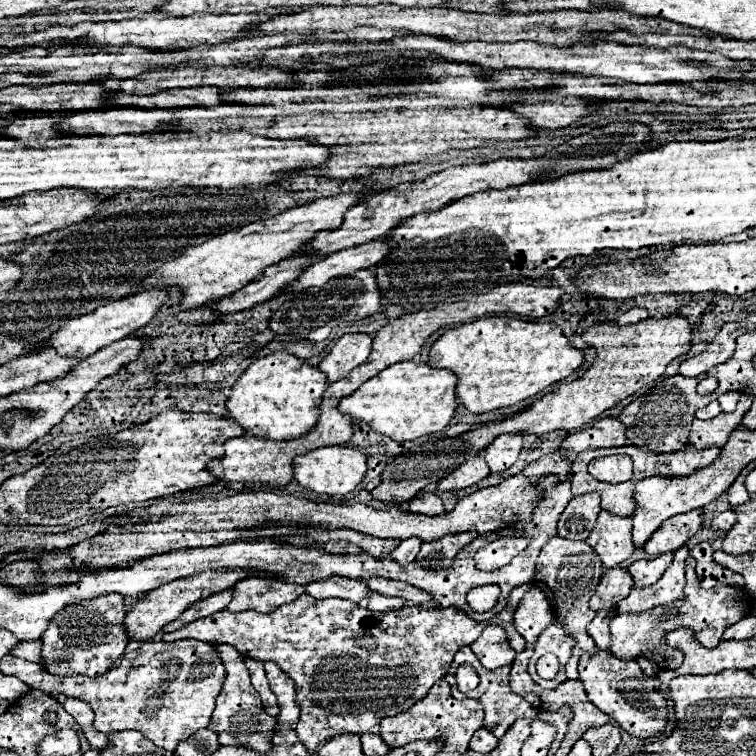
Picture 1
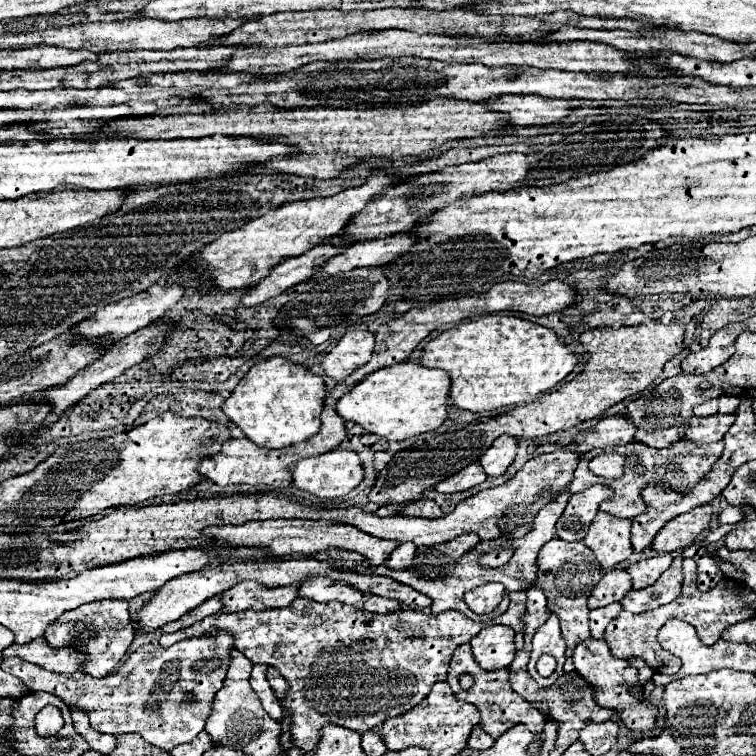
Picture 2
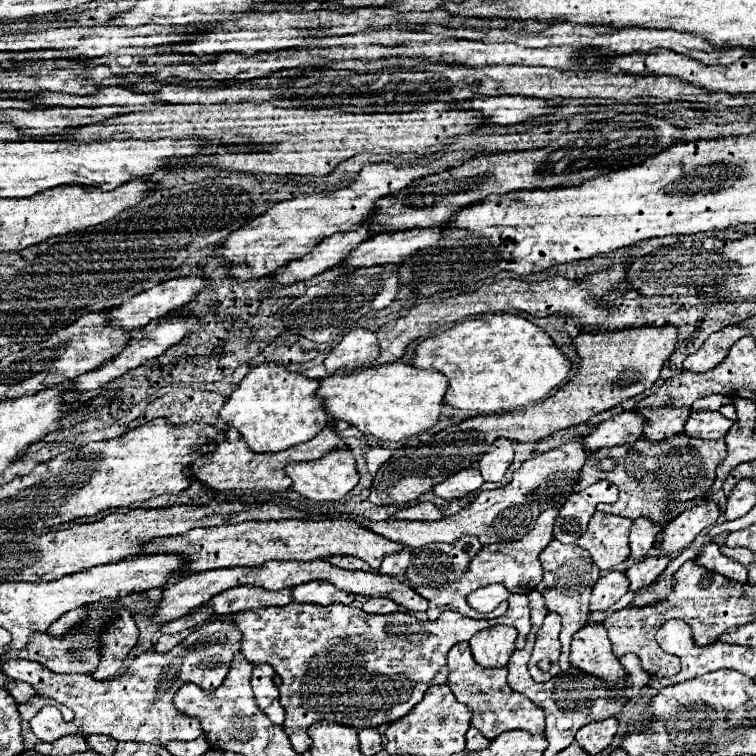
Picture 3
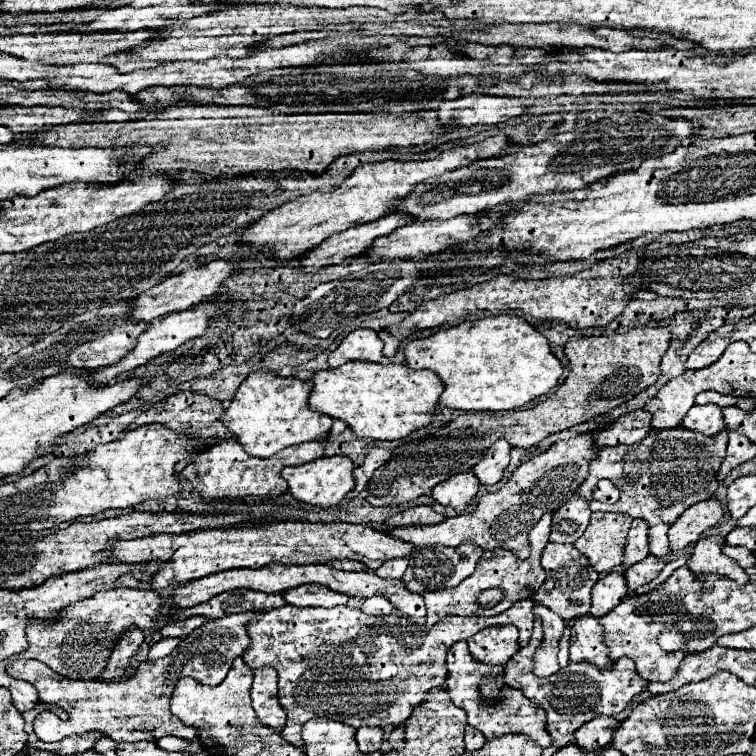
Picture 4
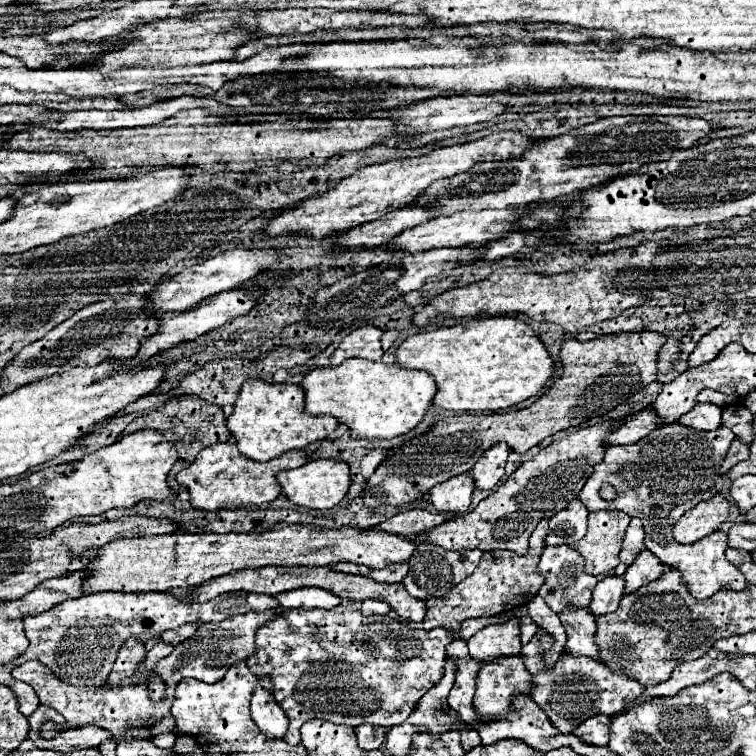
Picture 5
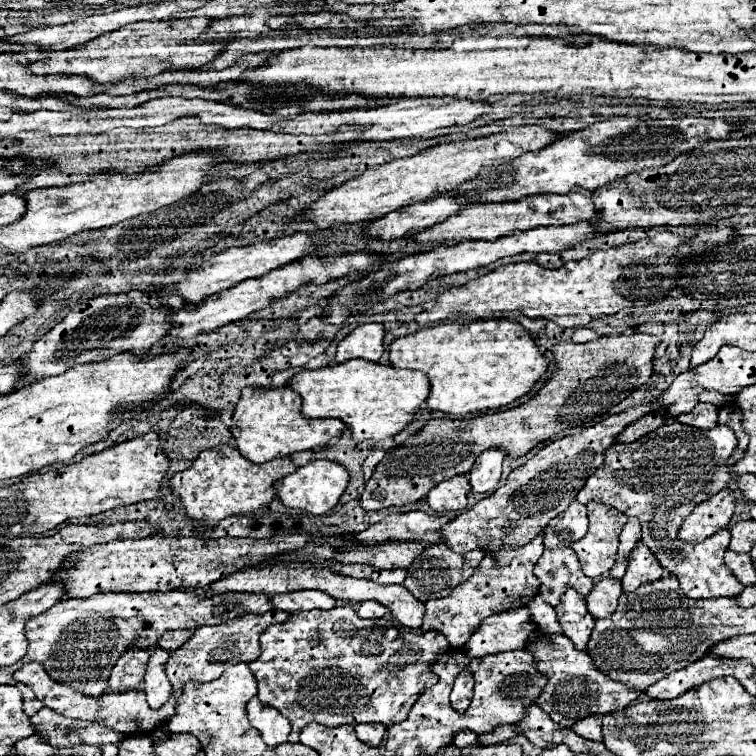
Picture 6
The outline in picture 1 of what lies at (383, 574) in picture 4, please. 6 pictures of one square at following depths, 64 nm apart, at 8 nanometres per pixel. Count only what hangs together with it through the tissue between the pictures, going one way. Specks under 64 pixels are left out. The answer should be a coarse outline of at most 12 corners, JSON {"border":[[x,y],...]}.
{"border":[[412,536],[392,552],[398,564],[416,560],[422,540]]}

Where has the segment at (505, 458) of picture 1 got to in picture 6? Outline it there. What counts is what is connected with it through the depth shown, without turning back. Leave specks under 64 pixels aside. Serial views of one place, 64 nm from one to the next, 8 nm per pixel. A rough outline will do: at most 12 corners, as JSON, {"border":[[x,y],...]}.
{"border":[[492,448],[476,458],[470,470],[474,492],[498,488],[504,448]]}

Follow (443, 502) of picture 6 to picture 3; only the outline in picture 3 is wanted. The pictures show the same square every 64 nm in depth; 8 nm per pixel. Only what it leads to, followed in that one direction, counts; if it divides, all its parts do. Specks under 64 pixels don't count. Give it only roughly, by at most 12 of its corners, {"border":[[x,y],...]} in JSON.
{"border":[[466,468],[436,484],[434,494],[444,500],[462,498],[478,490],[484,478]]}

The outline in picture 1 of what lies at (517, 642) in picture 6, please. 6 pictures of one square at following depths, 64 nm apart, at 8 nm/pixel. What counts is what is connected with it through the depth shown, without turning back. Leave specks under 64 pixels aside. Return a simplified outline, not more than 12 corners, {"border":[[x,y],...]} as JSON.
{"border":[[486,626],[470,648],[488,670],[512,664],[504,628]]}

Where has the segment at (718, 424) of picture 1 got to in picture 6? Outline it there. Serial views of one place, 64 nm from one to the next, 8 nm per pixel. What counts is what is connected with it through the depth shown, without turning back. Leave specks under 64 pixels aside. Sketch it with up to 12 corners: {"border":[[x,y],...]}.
{"border":[[696,404],[676,418],[682,424],[710,430],[718,424],[714,404]]}

